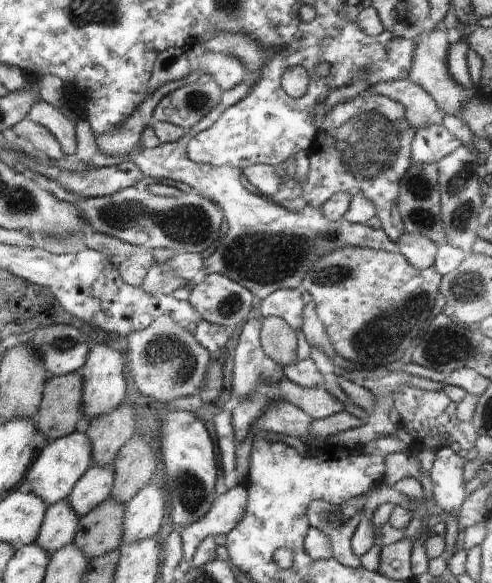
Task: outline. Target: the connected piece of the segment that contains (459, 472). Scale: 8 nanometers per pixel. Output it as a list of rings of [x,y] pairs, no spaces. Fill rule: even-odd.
[[[451,448],[436,451],[436,458],[429,471],[432,479],[433,497],[436,505],[443,509],[442,515],[453,514],[458,519],[458,511],[465,501],[466,459]]]

